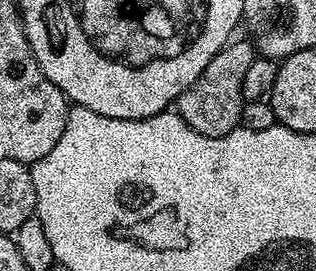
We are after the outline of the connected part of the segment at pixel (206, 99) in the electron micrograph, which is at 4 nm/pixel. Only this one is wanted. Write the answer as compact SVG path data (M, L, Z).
M237 38L226 44L223 50L219 50L219 54L215 54L215 58L211 58L211 62L207 62L207 70L203 70L203 74L199 74L199 78L191 82L191 86L187 86L183 94L179 94L179 98L175 101L175 110L181 115L183 122L191 126L191 130L204 136L225 136L229 132L234 132L240 125L241 106L245 103L241 89L243 74L247 74L247 69L255 59L254 45L248 39L245 40Z

